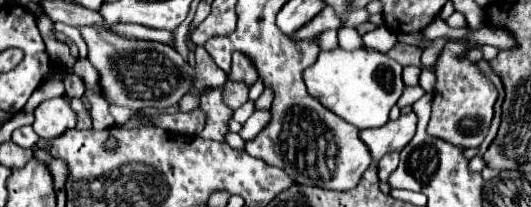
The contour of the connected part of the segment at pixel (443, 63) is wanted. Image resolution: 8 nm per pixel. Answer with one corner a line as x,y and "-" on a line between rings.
447,44
439,56
435,76
435,96
433,96
433,112
427,124
427,134
441,138
445,142
453,142
461,148
477,148
485,138
491,118
493,118
493,104
497,100
495,86
477,70
475,64
457,60
465,48
457,44

